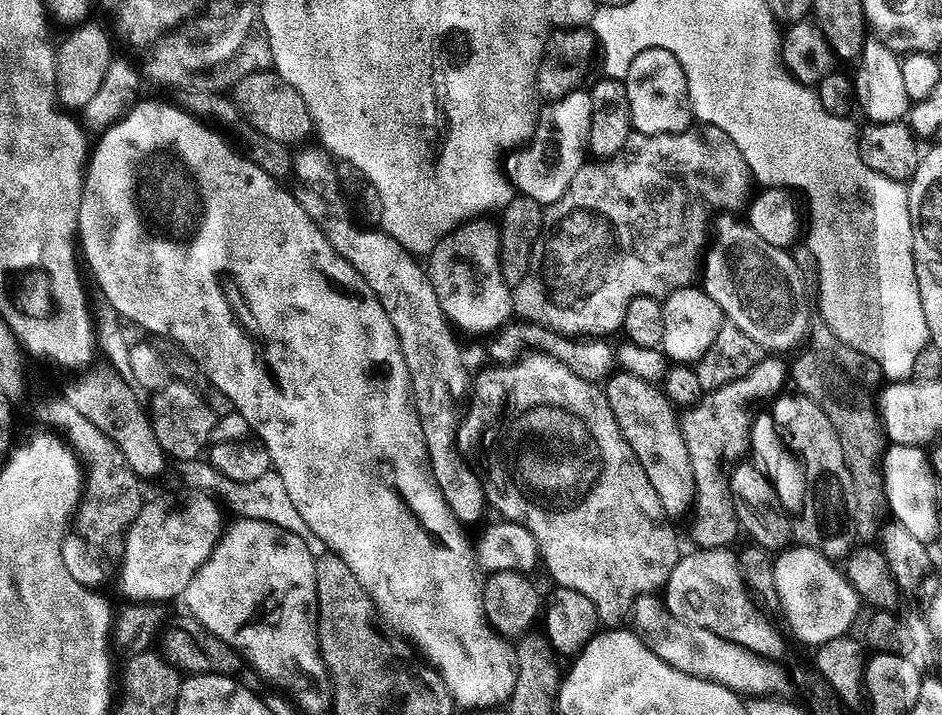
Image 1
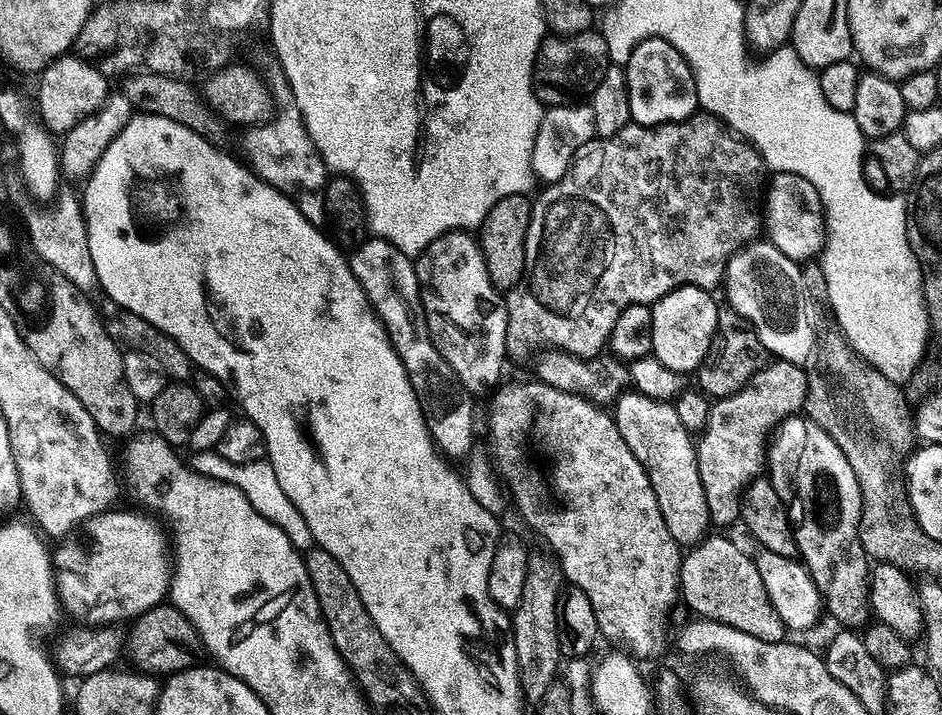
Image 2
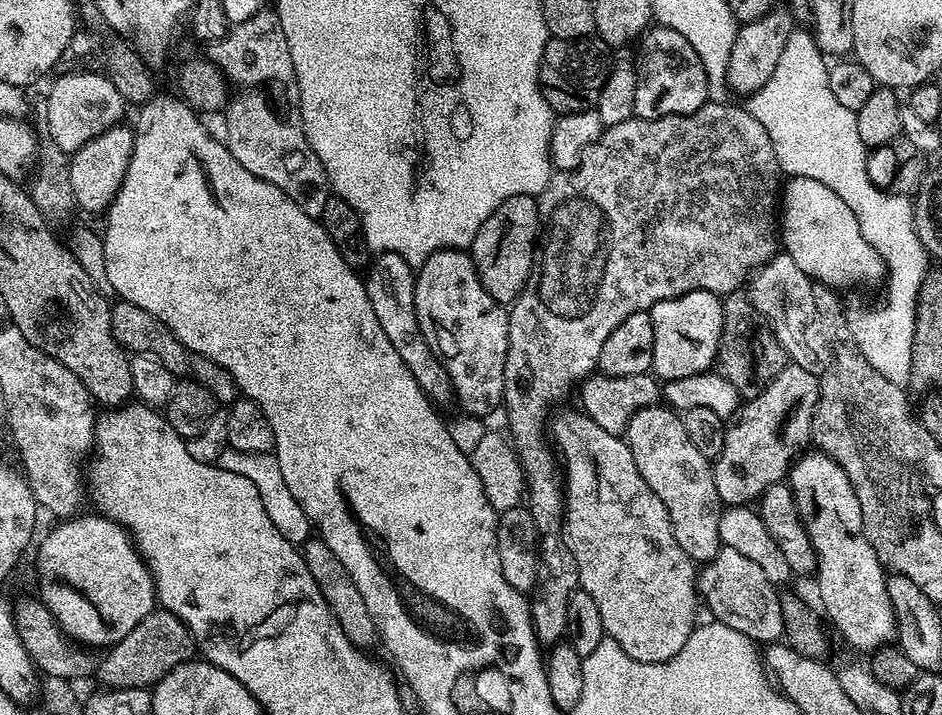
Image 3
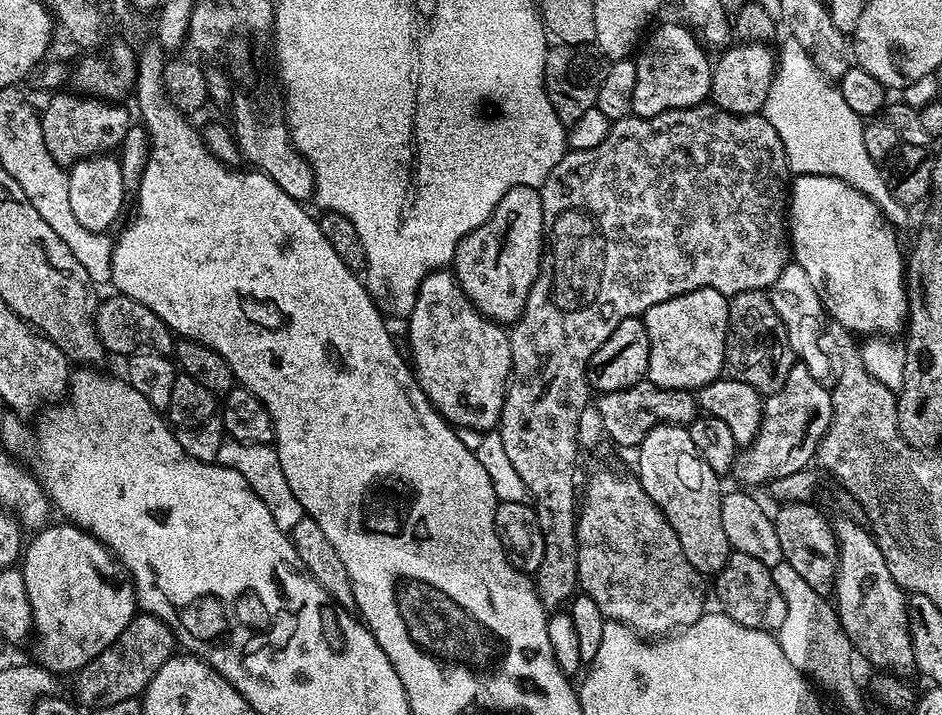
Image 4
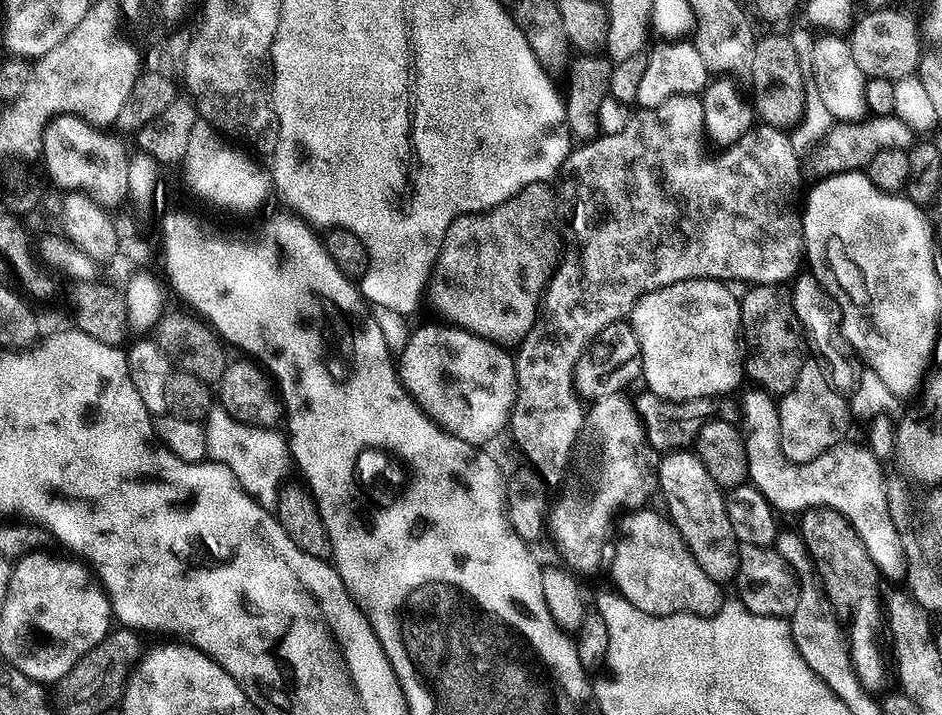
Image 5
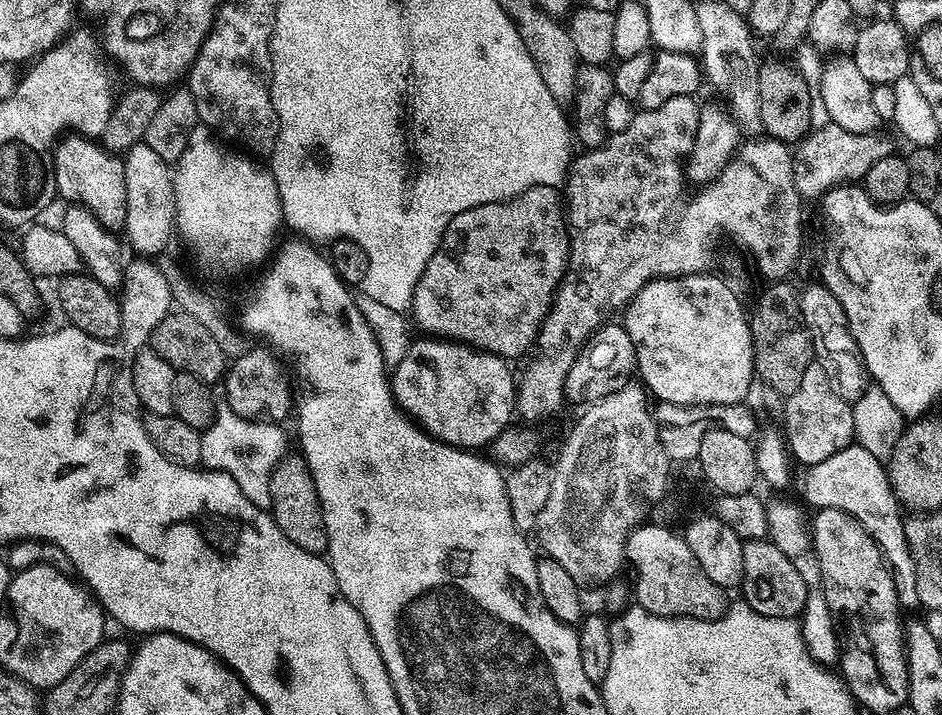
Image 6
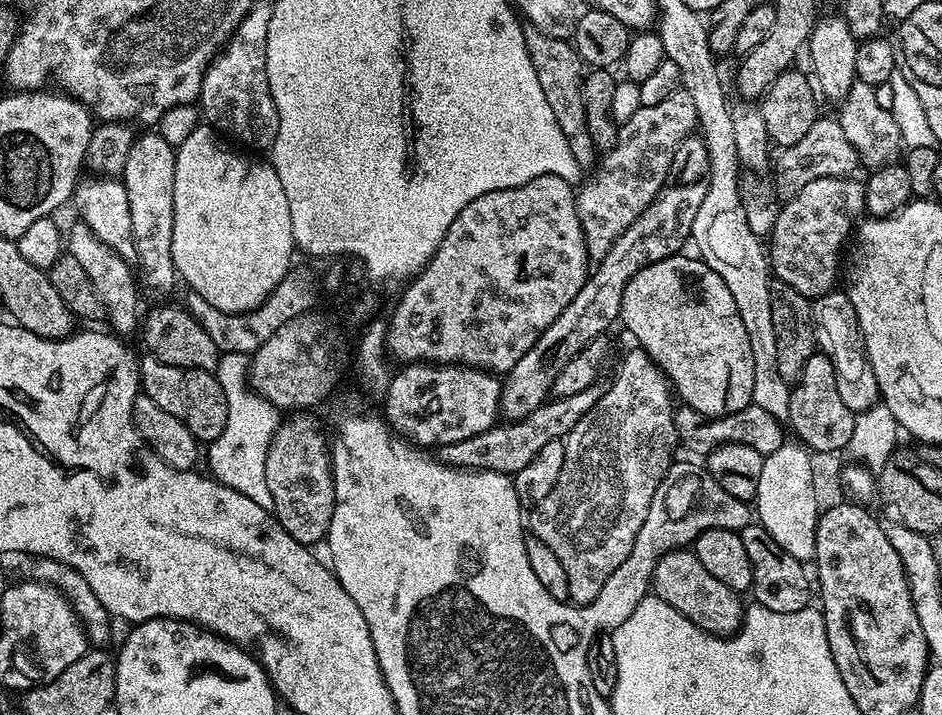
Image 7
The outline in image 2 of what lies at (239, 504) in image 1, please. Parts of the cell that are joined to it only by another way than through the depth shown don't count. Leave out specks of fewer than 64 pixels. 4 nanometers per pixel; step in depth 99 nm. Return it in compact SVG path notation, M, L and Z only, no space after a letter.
M215 450L192 452L190 458L193 472L209 481L220 481L224 485L237 488L242 494L246 494L250 506L254 506L254 510L258 510L262 518L274 522L274 526L278 526L278 530L282 530L282 534L290 538L295 548L299 548L304 554L312 551L314 541L310 534L310 526L306 526L306 518L298 514L298 506L294 506L294 502L290 502L290 498L282 494L282 486L278 486L278 474L274 474L274 466L269 464L267 459L257 458L250 464L235 464L222 458Z

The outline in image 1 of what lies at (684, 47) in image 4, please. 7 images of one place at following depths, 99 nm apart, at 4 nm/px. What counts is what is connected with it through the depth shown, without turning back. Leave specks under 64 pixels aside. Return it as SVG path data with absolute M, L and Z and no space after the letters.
M647 48L639 52L629 62L622 83L624 97L628 103L628 118L631 127L639 135L653 136L663 132L682 132L689 127L690 120L686 113L690 105L684 71L678 66L674 56L666 50Z

